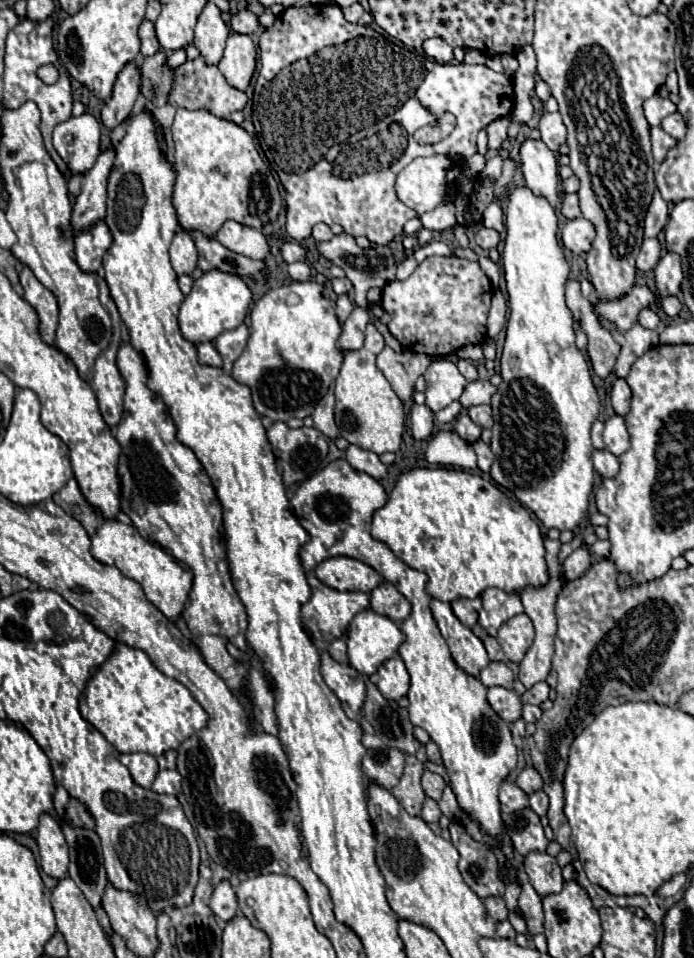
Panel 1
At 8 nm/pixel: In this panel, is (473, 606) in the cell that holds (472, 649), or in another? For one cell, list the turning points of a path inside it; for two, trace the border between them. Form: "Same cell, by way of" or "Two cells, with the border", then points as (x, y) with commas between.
Two cells, with the border (451, 603), (452, 610), (454, 611), (456, 618), (458, 618), (458, 620), (460, 620), (460, 622), (464, 626), (466, 626), (466, 628), (472, 629)

